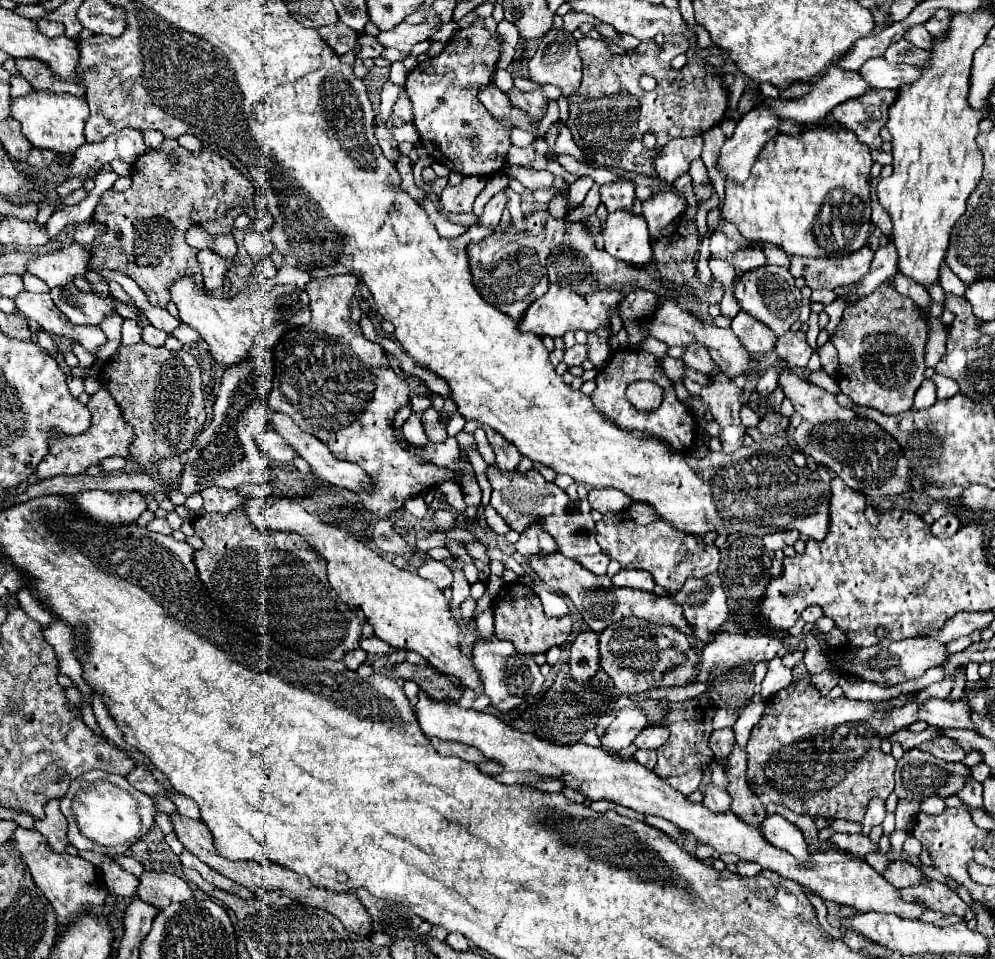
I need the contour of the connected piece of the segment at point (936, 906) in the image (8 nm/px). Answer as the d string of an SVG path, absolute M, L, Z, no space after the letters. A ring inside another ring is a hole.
M927 876L921 884L915 884L913 888L911 886L903 888L901 894L903 898L907 898L907 902L911 902L911 898L919 898L919 902L927 906L927 910L935 910L943 914L957 914L957 916L963 916L967 912L967 904L953 890L949 890L947 884L931 880Z

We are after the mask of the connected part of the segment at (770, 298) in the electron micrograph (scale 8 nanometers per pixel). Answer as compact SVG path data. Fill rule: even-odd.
M761 266L757 270L745 272L741 276L741 280L735 286L735 300L739 302L739 308L747 314L751 314L753 318L757 318L759 322L767 324L777 336L785 334L791 324L797 322L799 316L799 308L801 308L801 292L793 282L793 276L787 268L781 266Z

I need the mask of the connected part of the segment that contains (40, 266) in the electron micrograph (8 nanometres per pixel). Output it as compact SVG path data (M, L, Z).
M73 242L65 250L53 250L49 254L33 258L27 264L25 274L33 274L33 276L41 278L51 288L65 286L65 284L71 284L77 274L87 272L85 264L87 264L89 256L91 254L85 248L81 248L77 242Z

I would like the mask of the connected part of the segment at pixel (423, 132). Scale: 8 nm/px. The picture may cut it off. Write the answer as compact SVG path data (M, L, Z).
M483 20L459 30L445 46L443 54L421 62L407 76L405 90L413 102L413 122L421 146L427 154L463 176L491 178L507 166L513 126L495 120L477 100L477 88L487 86L493 78L499 58L499 36L483 28Z

